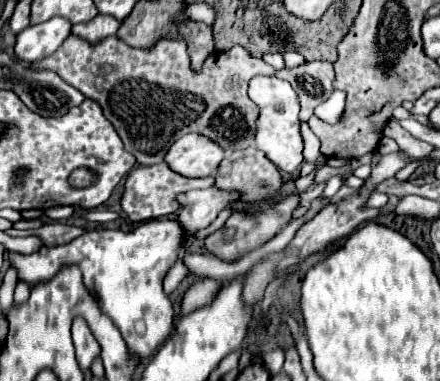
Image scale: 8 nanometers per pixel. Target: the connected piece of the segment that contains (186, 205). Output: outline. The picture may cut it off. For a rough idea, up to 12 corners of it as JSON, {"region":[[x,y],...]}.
{"region":[[215,186],[179,196],[179,256],[239,194]]}

